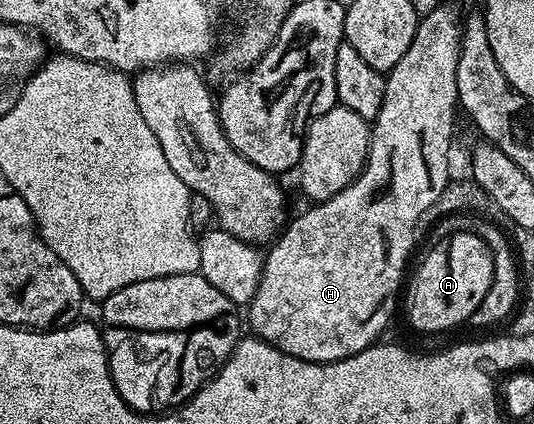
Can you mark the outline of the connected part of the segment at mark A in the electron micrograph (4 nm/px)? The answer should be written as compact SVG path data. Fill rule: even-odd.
M476 231L457 232L446 240L441 240L421 260L417 273L413 276L413 285L409 288L409 324L417 332L445 332L448 328L457 328L461 323L472 321L475 310L487 290L491 290L493 277L493 255L485 240Z

